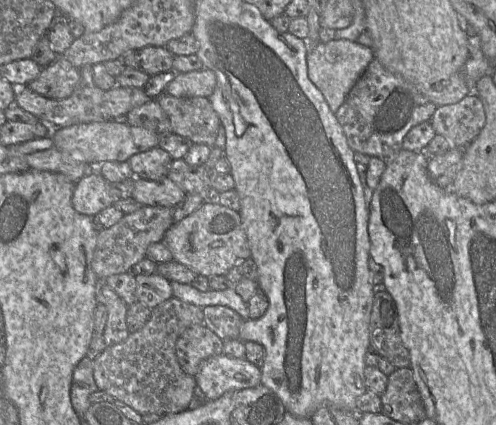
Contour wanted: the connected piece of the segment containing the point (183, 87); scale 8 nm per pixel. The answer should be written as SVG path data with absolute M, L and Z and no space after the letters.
M207 68L177 73L167 85L165 93L176 97L207 97L213 93L216 86L215 73Z

